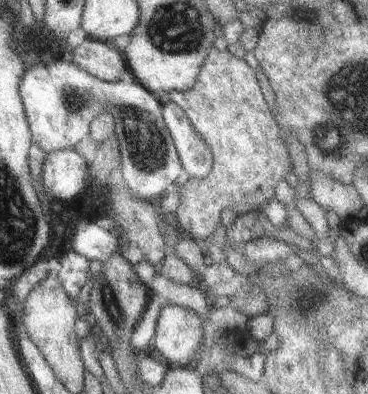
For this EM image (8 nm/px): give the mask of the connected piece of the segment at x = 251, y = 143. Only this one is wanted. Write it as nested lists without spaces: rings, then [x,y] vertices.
[[[212,46],[196,76],[194,86],[184,92],[171,91],[170,100],[186,112],[190,123],[196,126],[196,130],[204,138],[204,143],[208,143],[212,148],[212,170],[208,172],[208,176],[191,178],[185,175],[174,187],[180,192],[180,205],[170,216],[180,231],[186,232],[196,241],[204,244],[204,240],[212,236],[220,226],[219,220],[226,208],[232,208],[237,216],[262,212],[264,205],[268,204],[268,199],[276,196],[276,185],[291,172],[291,159],[284,138],[280,134],[280,128],[258,85],[255,70],[244,59],[232,55],[228,48],[219,50]]]

